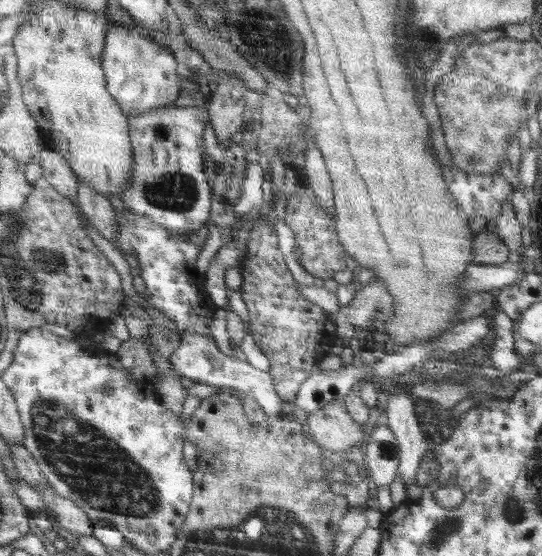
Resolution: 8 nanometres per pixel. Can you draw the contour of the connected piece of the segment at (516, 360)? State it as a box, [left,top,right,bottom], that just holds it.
[489,308,526,374]

